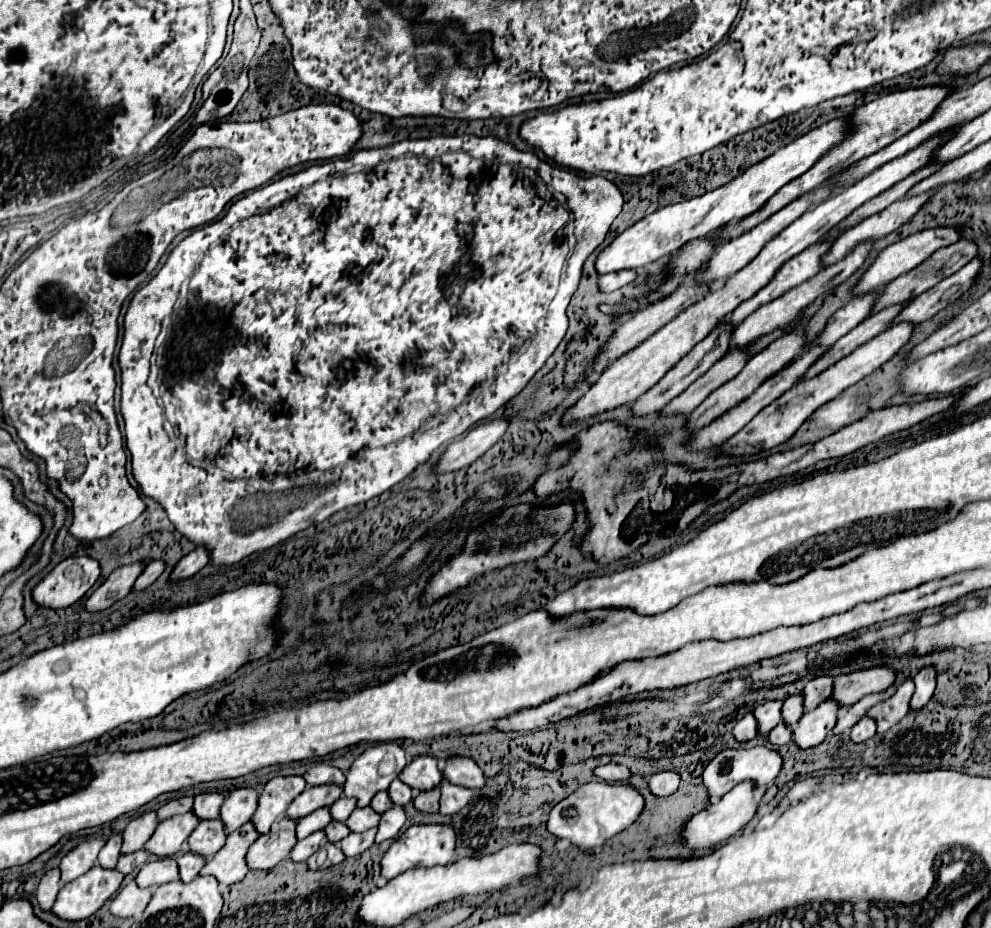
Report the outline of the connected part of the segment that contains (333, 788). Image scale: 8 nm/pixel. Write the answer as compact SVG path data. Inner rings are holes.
M319 785L319 787L309 787L305 789L299 797L295 797L295 801L289 805L289 809L285 811L287 819L301 819L321 807L333 805L339 797L341 797L343 789L337 785Z

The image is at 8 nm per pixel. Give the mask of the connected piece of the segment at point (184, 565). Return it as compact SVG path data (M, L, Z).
M197 547L195 551L191 551L189 555L185 555L177 567L171 573L171 581L179 581L179 579L187 579L193 577L197 571L201 571L205 565L209 563L209 551L207 547Z

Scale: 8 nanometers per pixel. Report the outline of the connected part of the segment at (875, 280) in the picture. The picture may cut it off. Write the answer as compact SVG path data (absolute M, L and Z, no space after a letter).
M937 227L937 229L927 229L927 231L921 231L921 233L915 233L915 235L911 235L911 237L901 239L899 243L889 245L887 249L883 249L883 251L879 253L879 257L875 259L875 263L865 271L865 275L861 277L861 281L853 287L853 293L855 293L855 295L863 295L865 291L877 291L877 289L881 289L883 285L891 283L891 281L897 279L899 275L903 275L903 273L911 271L913 267L921 265L921 263L923 263L931 253L935 253L937 249L947 247L947 245L959 241L959 239L961 239L961 231L959 231L957 227Z

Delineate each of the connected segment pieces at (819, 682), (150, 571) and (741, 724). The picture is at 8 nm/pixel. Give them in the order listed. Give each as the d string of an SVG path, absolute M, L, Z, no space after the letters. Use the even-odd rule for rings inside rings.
M817 675L813 677L803 691L803 709L805 713L819 707L825 699L831 697L833 691L833 677L831 675Z
M157 559L157 561L151 561L147 567L145 567L145 571L139 575L139 579L135 581L135 587L133 587L133 591L137 593L137 591L143 591L143 589L147 589L163 571L165 571L165 567L167 567L167 563L163 561L163 559Z
M747 713L741 721L737 721L731 735L735 737L735 741L745 743L745 741L751 741L755 737L755 731L757 731L757 721L755 721L753 713Z

